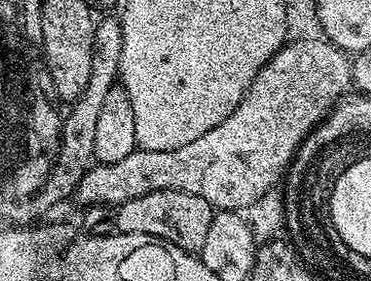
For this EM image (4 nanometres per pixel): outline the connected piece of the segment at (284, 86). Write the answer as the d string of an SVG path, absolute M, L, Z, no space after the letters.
M313 29L306 33L301 33L301 36L293 39L290 38L280 50L272 55L271 61L267 63L254 77L251 85L245 91L245 95L241 98L239 105L217 126L213 126L207 133L189 141L186 145L177 146L173 150L147 150L145 148L137 148L123 158L113 160L110 163L95 163L87 169L83 177L78 181L73 194L74 200L78 200L80 206L86 207L90 205L106 205L108 207L118 207L126 203L127 200L133 200L135 197L146 195L149 192L157 191L183 191L193 193L197 197L203 197L205 201L211 204L216 210L246 210L255 203L263 193L276 186L283 173L288 172L292 161L305 138L315 130L315 128L323 123L328 118L329 114L335 108L337 103L350 90L353 83L353 76L355 67L352 58L348 52L335 46L328 38L325 37L324 32L319 29Z

